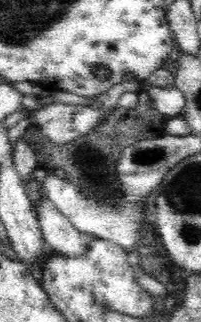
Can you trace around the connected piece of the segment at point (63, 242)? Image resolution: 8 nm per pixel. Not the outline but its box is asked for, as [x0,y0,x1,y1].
[34,195,89,257]

